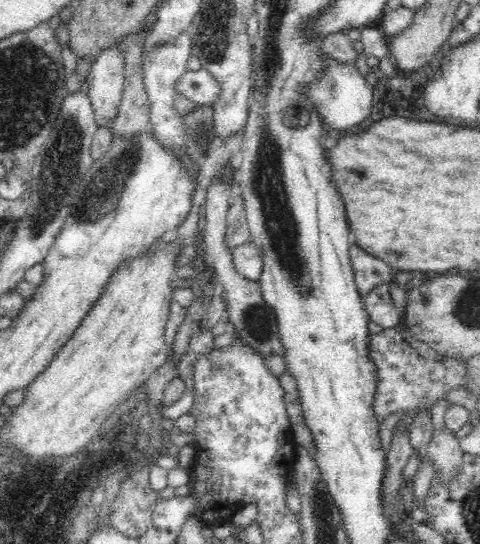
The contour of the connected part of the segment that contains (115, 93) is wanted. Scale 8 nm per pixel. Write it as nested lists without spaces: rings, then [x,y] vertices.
[[[116,42],[104,48],[90,64],[86,82],[97,128],[101,126],[110,128],[117,116],[125,80],[123,64],[125,64],[123,51]]]

